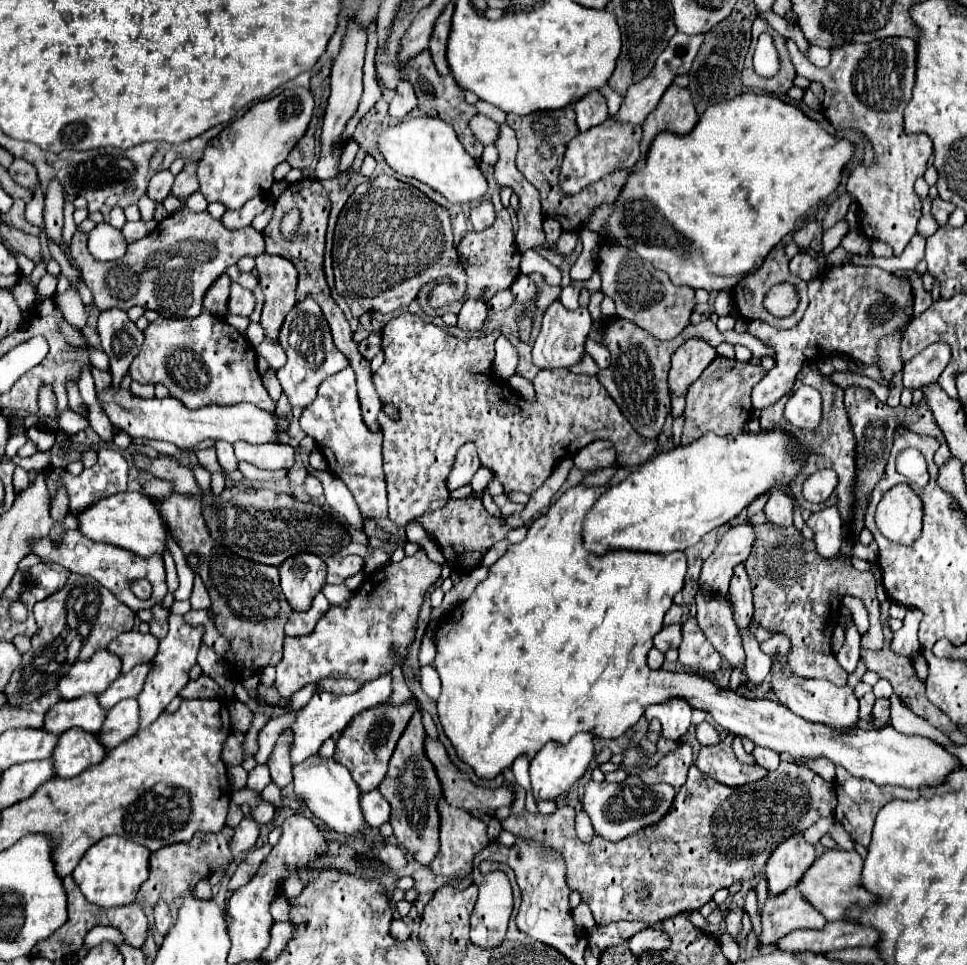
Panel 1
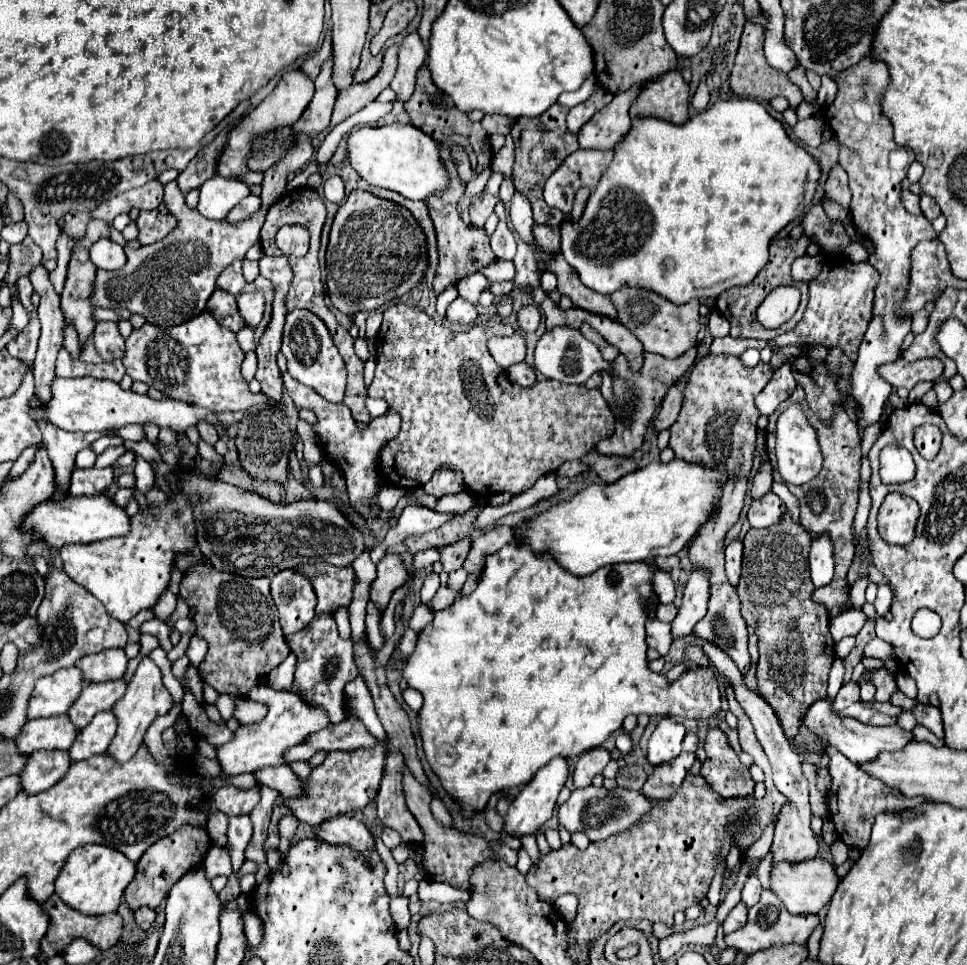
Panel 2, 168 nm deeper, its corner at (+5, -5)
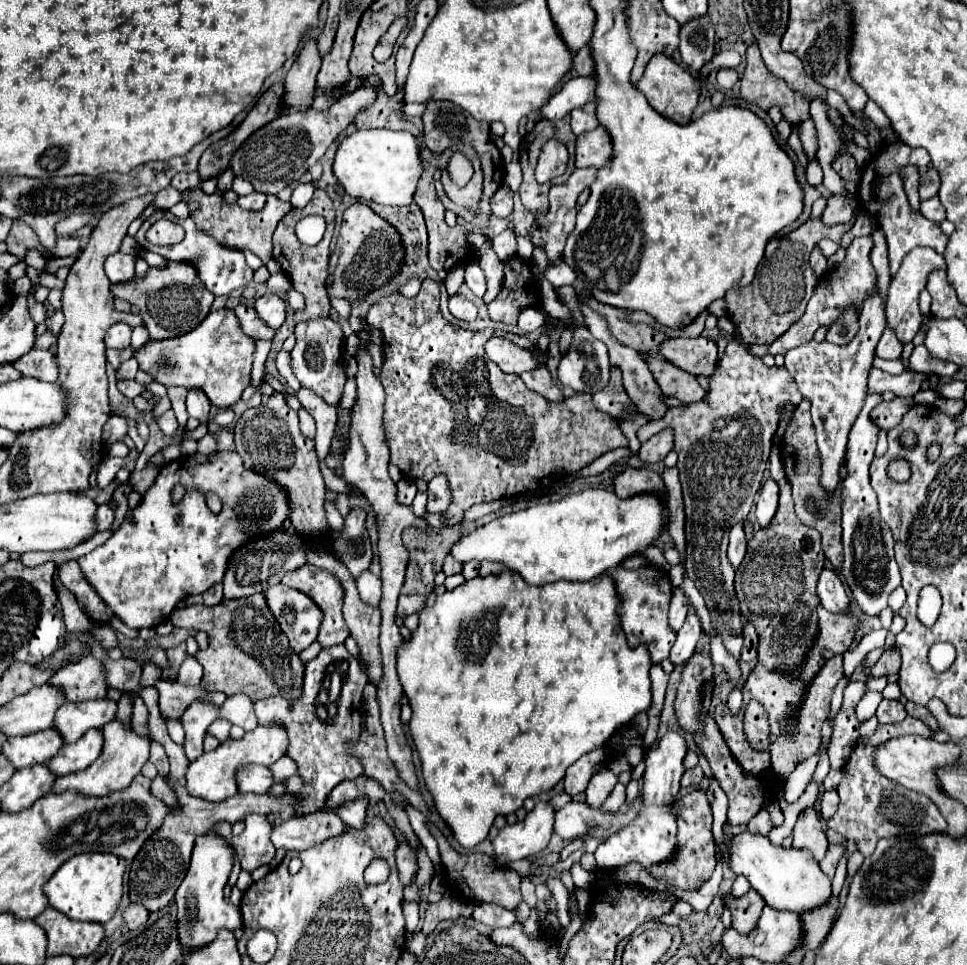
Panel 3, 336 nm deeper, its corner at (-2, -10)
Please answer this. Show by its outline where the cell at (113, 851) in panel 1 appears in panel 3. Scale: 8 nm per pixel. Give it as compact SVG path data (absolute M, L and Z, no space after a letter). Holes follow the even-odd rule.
M89 852L69 858L43 886L43 894L49 906L67 914L79 922L107 922L113 918L117 904L121 900L121 884L125 874L125 860L113 854Z

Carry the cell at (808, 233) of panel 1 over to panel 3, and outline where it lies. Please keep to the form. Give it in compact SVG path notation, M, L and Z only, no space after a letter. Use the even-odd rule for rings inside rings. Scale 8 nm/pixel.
M833 194L829 196L827 200L827 208L821 216L821 220L827 224L827 226L833 226L833 224L845 224L851 220L853 216L853 210L857 208L857 198L849 198L849 196L843 196L843 194Z

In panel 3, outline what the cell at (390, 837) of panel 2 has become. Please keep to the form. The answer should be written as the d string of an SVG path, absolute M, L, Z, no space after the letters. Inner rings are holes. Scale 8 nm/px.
M401 842L395 850L395 860L397 860L397 872L399 872L399 880L403 886L409 886L413 876L417 874L417 858L415 858L415 850L407 844Z

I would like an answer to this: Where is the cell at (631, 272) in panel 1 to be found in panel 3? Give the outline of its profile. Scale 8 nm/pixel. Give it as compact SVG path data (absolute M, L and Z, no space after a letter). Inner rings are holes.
M671 338L659 348L671 364L693 374L693 376L713 376L717 358L717 344L707 338Z

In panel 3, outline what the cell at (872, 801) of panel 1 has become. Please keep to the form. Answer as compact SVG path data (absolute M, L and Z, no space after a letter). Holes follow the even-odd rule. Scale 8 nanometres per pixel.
M907 716L903 722L899 724L891 724L891 726L879 726L877 732L873 734L873 738L859 738L851 758L847 760L847 764L843 766L843 780L837 786L839 792L839 808L837 812L831 816L829 820L829 828L843 834L847 840L855 840L859 846L859 852L863 856L871 856L875 850L877 840L881 838L891 838L891 836L925 836L925 834L943 834L947 830L947 822L945 818L939 814L937 806L923 794L919 792L911 792L891 780L887 780L887 776L879 774L879 770L875 768L875 750L899 736L907 736L907 734L915 734L915 736L923 736L923 738L931 738L933 732L917 718Z

